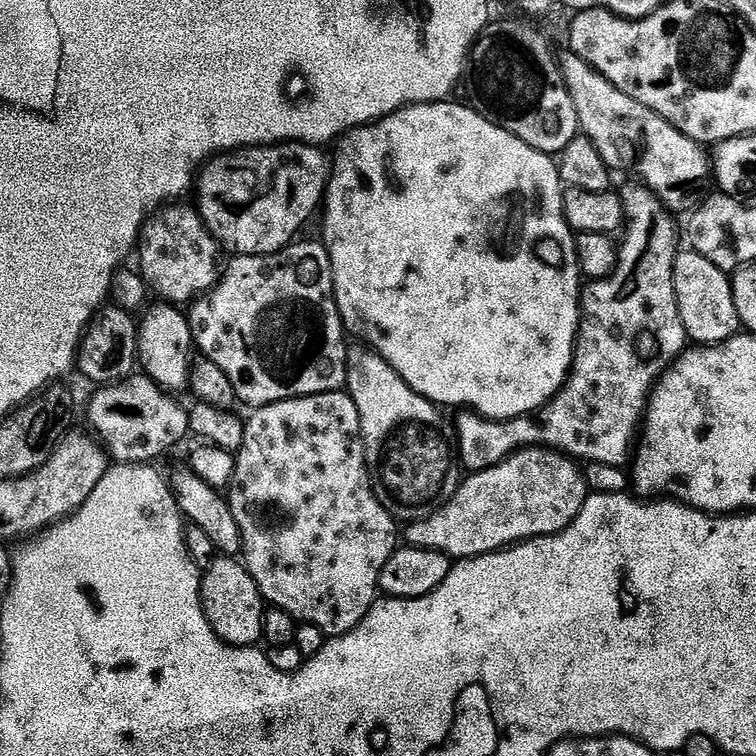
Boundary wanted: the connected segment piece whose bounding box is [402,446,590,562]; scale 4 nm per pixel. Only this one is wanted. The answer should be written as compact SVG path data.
M533 446L513 452L507 460L498 462L481 472L465 475L458 489L434 514L421 520L413 520L403 529L402 540L409 548L429 548L441 552L453 561L471 560L474 556L485 556L499 552L502 548L513 547L538 536L553 536L568 528L578 518L582 506L590 495L590 489L581 465L555 448Z

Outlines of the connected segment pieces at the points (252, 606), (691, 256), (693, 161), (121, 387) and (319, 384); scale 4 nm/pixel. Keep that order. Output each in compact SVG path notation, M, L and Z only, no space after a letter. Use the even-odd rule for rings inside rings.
M216 558L203 573L200 599L210 626L216 637L234 648L250 648L261 643L264 634L264 613L266 601L260 594L260 587L248 573L247 567L236 558Z
M691 250L677 251L674 262L674 290L689 341L700 346L720 344L741 331L742 325L738 318L738 310L734 306L729 273L714 266L714 262L702 258L702 254Z
M564 50L564 53L559 53L558 59L570 98L574 98L574 110L578 110L580 132L598 146L598 154L602 154L609 169L619 173L636 168L635 179L651 189L665 208L673 213L679 214L683 208L695 209L709 191L708 184L710 188L714 176L709 153L707 156L701 145L686 138L686 134L663 120L654 110L618 90L618 86L611 84L578 54Z
M133 374L119 383L101 387L92 396L88 404L88 424L96 431L95 439L102 445L103 451L116 464L147 464L156 462L159 456L164 456L175 444L180 444L184 436L189 435L188 412L180 404L175 404L173 397L160 389L151 378L145 374Z
M293 242L288 247L283 248L281 252L275 252L269 256L233 255L229 264L227 261L216 287L211 292L199 297L191 305L190 311L187 313L189 326L192 328L192 337L195 340L195 347L199 351L200 348L204 351L201 352L203 359L214 362L214 366L218 366L218 370L222 370L222 374L226 374L226 378L230 378L230 386L234 386L237 401L241 405L252 404L253 409L264 408L274 402L293 400L299 396L317 396L323 392L334 392L343 389L348 378L348 350L350 344L349 341L344 341L346 329L344 320L340 316L340 311L336 305L334 278L332 277L328 250L320 242L316 242L316 244L300 243Z

